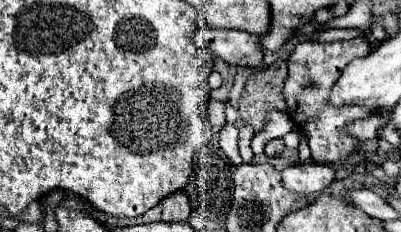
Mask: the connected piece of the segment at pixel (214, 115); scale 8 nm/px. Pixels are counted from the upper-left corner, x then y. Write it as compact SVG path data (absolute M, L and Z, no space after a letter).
M212 99L212 101L208 103L206 115L208 115L208 121L210 121L210 125L212 125L214 129L224 127L224 123L226 123L226 117L224 117L224 103Z

